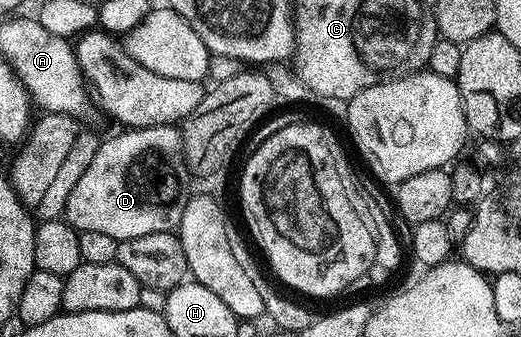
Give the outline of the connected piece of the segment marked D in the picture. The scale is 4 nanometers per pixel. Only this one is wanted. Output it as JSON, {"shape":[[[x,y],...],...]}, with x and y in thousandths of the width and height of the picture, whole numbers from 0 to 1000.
{"shape":[[[301,365],[288,377],[261,377],[236,389],[223,412],[198,412],[171,501],[155,513],[155,537],[132,573],[127,659],[146,685],[203,691],[219,709],[253,709],[278,691],[328,685],[351,641],[353,593],[344,591],[344,496],[347,507],[349,404],[342,374]]]}

